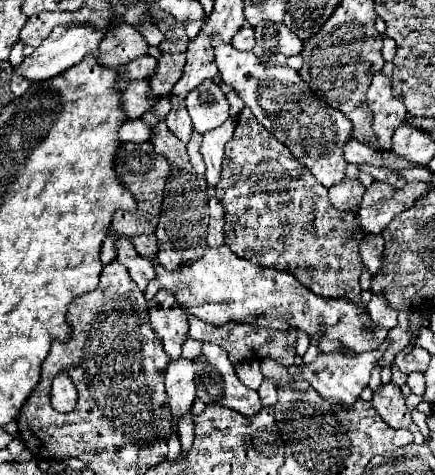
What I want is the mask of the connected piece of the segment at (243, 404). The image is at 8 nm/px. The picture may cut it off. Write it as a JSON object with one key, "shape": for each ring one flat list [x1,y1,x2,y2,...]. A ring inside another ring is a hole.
{"shape":[[204,344,204,352,200,360,194,360,194,364,198,366,198,398,204,404,214,404,214,406,226,406,226,408,234,408,244,416,256,416,264,406,260,402,260,396,256,390,250,390,246,386,242,386,242,382,238,382,238,376,234,374,234,366,228,360,228,354,218,348,218,346,210,346]]}

